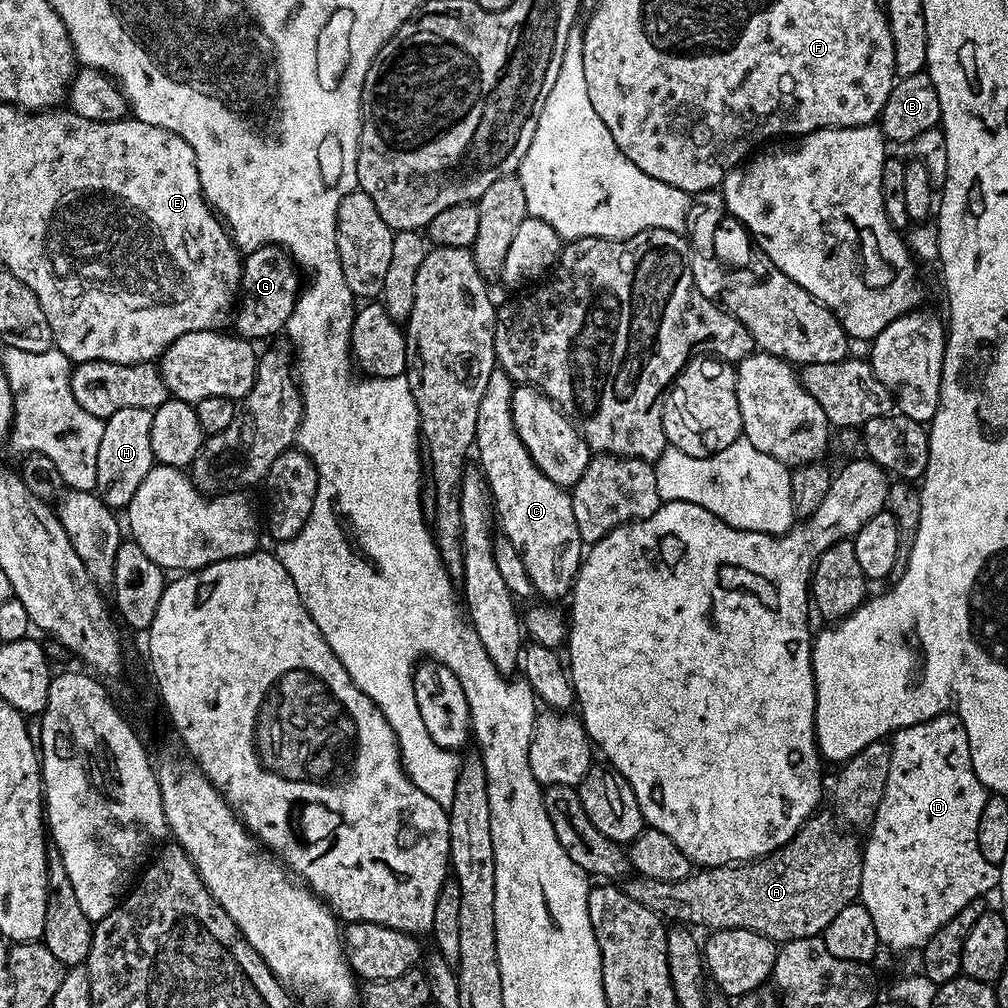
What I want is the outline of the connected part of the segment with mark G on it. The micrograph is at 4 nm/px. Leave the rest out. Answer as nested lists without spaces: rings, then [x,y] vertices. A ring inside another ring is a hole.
[[[269,246],[247,253],[242,260],[240,291],[234,308],[235,335],[244,340],[259,342],[275,332],[283,333],[296,305],[296,298],[302,291],[299,275],[301,273],[292,257],[279,246]]]

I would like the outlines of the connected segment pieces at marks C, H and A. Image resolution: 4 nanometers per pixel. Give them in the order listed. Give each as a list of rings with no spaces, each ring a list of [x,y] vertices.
[[[503,370],[490,374],[486,382],[486,394],[482,394],[482,402],[478,405],[478,426],[476,427],[475,455],[480,455],[478,467],[488,481],[488,490],[494,505],[494,516],[498,521],[499,531],[514,546],[521,556],[530,582],[535,591],[545,601],[556,602],[559,596],[567,597],[572,591],[572,583],[580,569],[582,559],[582,541],[578,534],[578,522],[574,522],[574,506],[572,497],[565,489],[559,488],[530,458],[530,450],[522,446],[522,438],[518,438],[518,430],[512,417],[512,390],[514,382]]]
[[[127,408],[104,420],[102,446],[98,446],[98,474],[95,491],[107,508],[124,510],[134,498],[147,472],[154,467],[150,450],[150,422],[152,409]]]
[[[824,810],[817,811],[796,831],[790,842],[770,854],[759,856],[757,860],[723,864],[717,868],[700,868],[673,884],[632,874],[623,881],[623,890],[627,896],[634,898],[634,902],[642,902],[646,910],[654,910],[654,914],[665,921],[675,922],[680,926],[708,928],[707,930],[754,930],[774,942],[820,936],[826,926],[834,922],[838,910],[857,903],[862,886],[864,854],[861,841],[856,841],[851,836],[853,833],[845,830],[841,821],[835,815],[832,816],[827,816]]]

